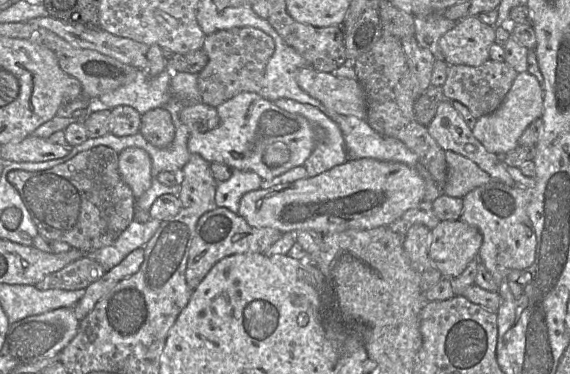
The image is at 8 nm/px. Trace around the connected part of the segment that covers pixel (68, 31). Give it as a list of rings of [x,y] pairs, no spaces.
[[[49,16],[19,23],[28,23],[47,29],[74,46],[95,50],[123,64],[138,69],[147,69],[148,67],[147,54],[150,46],[113,35],[102,28],[88,29],[83,26],[74,26]]]

